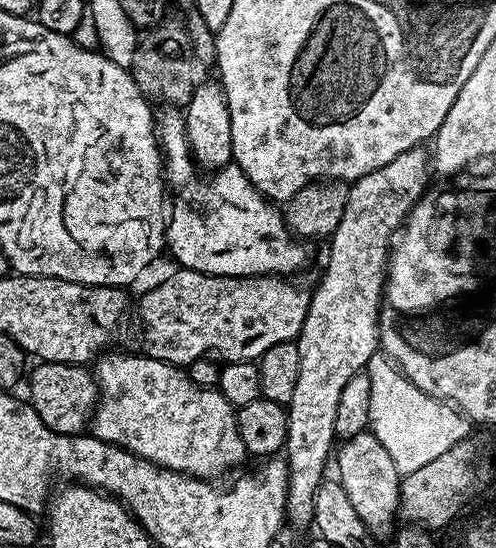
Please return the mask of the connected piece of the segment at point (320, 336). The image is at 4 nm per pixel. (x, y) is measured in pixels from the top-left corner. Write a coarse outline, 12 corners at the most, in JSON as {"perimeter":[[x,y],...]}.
{"perimeter":[[415,146],[349,187],[295,339],[285,512],[309,526],[339,396],[381,341]]}

